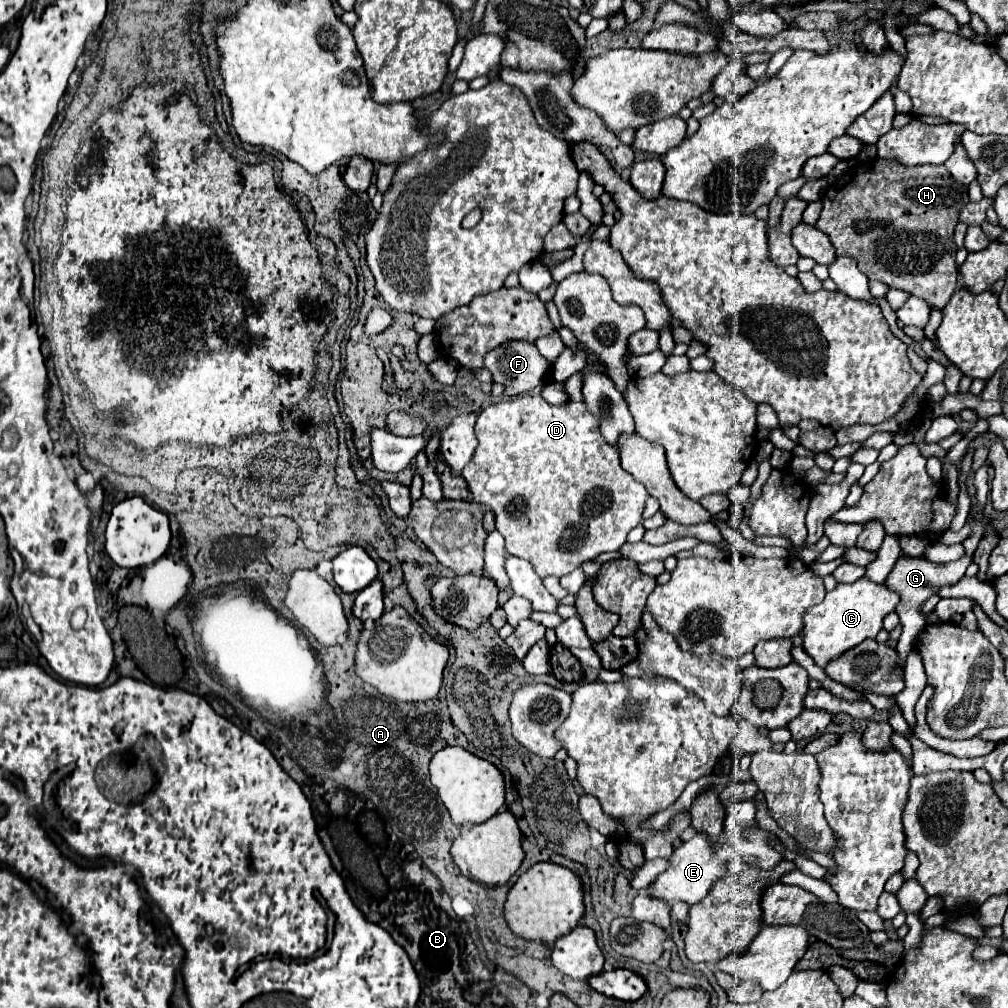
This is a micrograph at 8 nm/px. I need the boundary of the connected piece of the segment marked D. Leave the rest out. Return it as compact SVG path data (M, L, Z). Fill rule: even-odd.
M515 396L515 398L509 398L509 400L501 400L497 404L491 404L487 406L479 416L477 416L477 424L475 424L475 434L477 434L477 440L479 440L479 446L471 458L471 462L463 468L463 478L467 480L469 484L469 492L473 494L473 500L475 502L481 502L485 506L489 506L493 512L495 512L495 522L497 522L497 530L503 534L505 538L505 550L517 558L525 558L527 562L533 564L535 572L541 576L541 578L547 578L547 576L565 576L569 574L571 570L575 570L577 566L581 566L583 562L603 554L603 552L613 552L613 550L619 550L623 544L625 544L625 538L629 534L631 528L635 528L639 522L641 522L641 516L643 516L643 508L645 508L645 502L649 498L649 492L647 488L633 480L633 476L629 476L629 472L625 472L621 468L621 460L617 456L617 448L609 446L601 432L599 432L599 422L595 416L591 416L585 408L583 402L565 402L565 404L559 404L559 406L553 406L549 402L545 402L543 396Z

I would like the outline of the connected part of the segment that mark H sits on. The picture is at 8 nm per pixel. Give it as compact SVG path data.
M873 160L869 166L859 166L851 172L849 182L845 186L829 188L823 192L823 202L833 202L831 208L823 208L817 228L831 238L837 256L851 256L857 260L859 270L869 280L879 280L889 284L891 288L899 288L911 292L917 298L929 302L931 308L943 308L957 286L957 266L953 244L953 230L959 222L959 210L969 202L967 188L957 184L949 176L945 166L899 166L891 160Z

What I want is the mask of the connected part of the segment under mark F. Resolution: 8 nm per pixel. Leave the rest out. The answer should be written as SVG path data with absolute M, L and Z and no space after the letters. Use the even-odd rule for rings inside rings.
M509 340L485 354L485 368L491 372L493 382L505 384L505 396L513 396L541 384L549 362L537 352L535 344Z

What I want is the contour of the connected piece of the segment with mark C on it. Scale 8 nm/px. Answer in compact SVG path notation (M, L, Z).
M867 576L859 578L853 584L837 584L831 592L825 594L821 604L807 610L803 628L803 648L815 660L815 664L825 668L829 660L855 648L865 638L875 638L883 628L883 618L893 612L897 604L899 596L893 590L869 580Z

